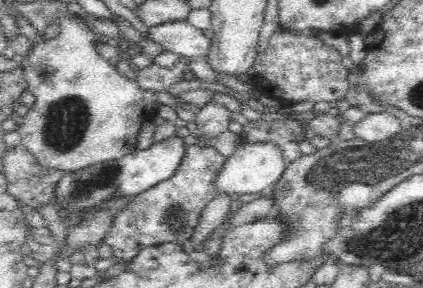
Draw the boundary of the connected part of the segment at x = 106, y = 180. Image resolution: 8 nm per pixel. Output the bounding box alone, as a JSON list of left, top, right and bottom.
[52,135,184,228]

